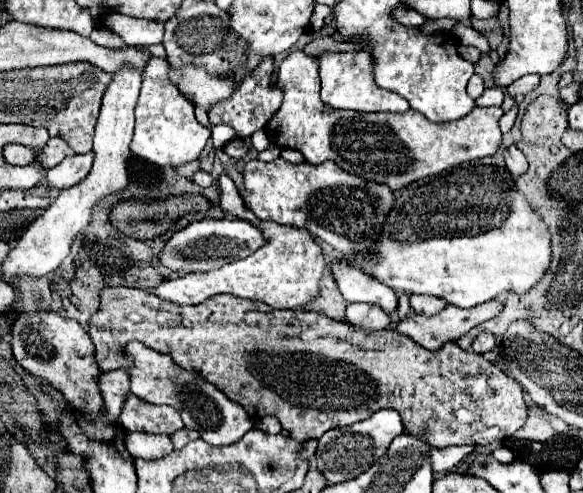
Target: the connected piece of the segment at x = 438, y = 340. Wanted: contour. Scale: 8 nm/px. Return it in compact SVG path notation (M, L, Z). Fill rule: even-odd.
M490 300L486 304L468 310L446 306L436 316L412 314L408 320L402 320L396 330L410 336L414 342L418 342L428 350L440 350L440 346L444 346L446 342L458 340L468 330L486 320L496 318L500 312L502 312L502 302L498 300Z

